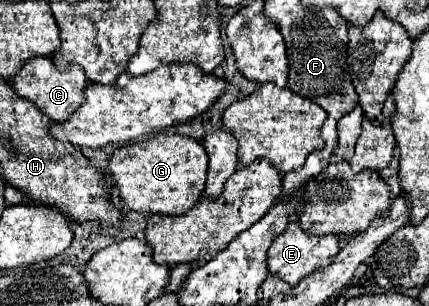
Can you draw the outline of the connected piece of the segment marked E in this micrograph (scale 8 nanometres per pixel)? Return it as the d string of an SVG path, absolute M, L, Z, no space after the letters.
M291 221L285 229L285 233L281 233L269 247L269 271L275 273L277 277L281 277L283 281L287 281L289 285L297 285L297 281L301 277L305 277L305 273L311 273L311 269L319 269L321 265L329 265L329 261L333 261L333 257L339 253L339 237L337 235L307 235L297 221Z

